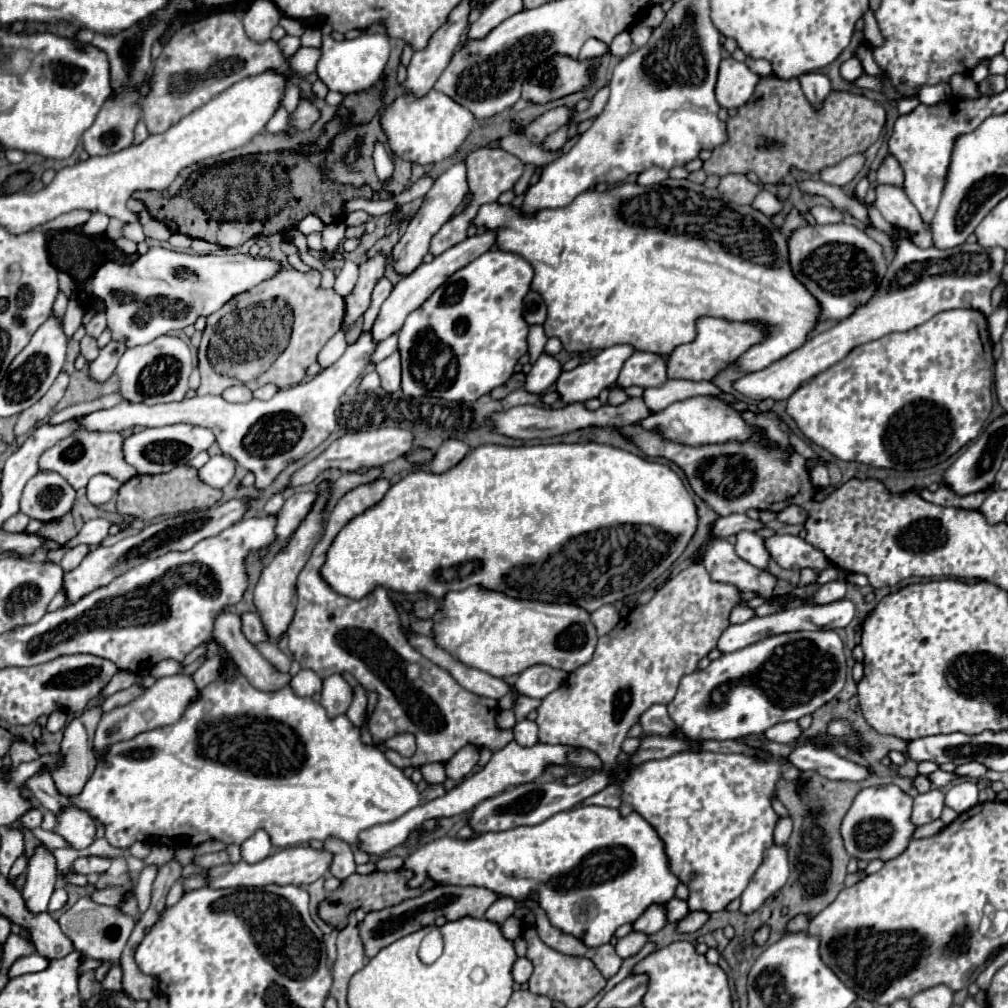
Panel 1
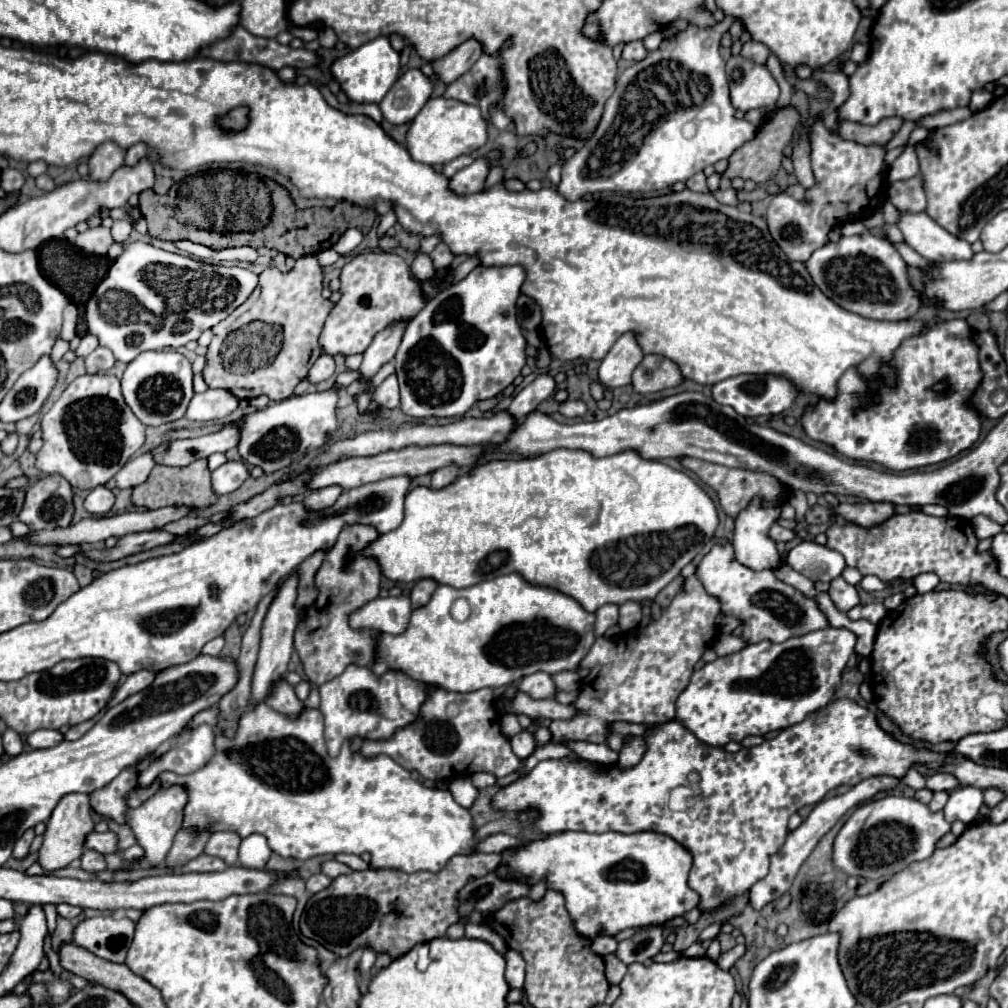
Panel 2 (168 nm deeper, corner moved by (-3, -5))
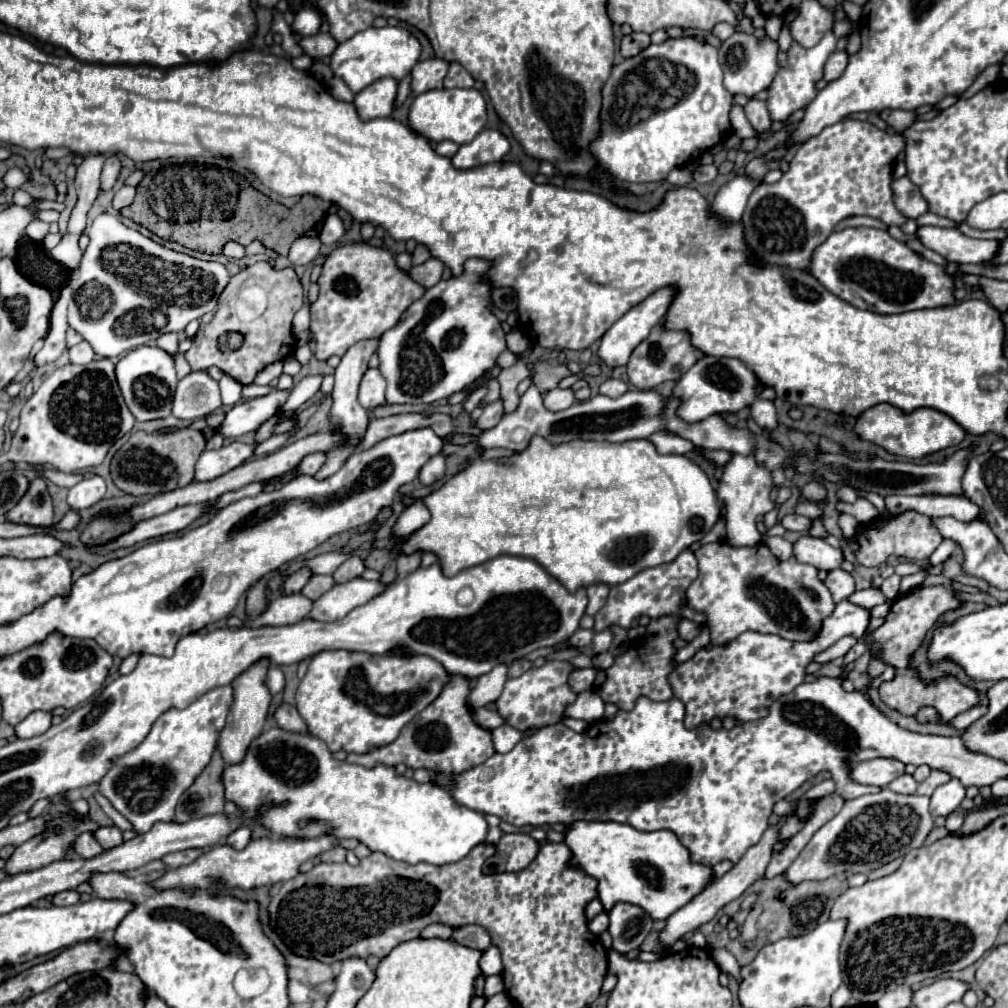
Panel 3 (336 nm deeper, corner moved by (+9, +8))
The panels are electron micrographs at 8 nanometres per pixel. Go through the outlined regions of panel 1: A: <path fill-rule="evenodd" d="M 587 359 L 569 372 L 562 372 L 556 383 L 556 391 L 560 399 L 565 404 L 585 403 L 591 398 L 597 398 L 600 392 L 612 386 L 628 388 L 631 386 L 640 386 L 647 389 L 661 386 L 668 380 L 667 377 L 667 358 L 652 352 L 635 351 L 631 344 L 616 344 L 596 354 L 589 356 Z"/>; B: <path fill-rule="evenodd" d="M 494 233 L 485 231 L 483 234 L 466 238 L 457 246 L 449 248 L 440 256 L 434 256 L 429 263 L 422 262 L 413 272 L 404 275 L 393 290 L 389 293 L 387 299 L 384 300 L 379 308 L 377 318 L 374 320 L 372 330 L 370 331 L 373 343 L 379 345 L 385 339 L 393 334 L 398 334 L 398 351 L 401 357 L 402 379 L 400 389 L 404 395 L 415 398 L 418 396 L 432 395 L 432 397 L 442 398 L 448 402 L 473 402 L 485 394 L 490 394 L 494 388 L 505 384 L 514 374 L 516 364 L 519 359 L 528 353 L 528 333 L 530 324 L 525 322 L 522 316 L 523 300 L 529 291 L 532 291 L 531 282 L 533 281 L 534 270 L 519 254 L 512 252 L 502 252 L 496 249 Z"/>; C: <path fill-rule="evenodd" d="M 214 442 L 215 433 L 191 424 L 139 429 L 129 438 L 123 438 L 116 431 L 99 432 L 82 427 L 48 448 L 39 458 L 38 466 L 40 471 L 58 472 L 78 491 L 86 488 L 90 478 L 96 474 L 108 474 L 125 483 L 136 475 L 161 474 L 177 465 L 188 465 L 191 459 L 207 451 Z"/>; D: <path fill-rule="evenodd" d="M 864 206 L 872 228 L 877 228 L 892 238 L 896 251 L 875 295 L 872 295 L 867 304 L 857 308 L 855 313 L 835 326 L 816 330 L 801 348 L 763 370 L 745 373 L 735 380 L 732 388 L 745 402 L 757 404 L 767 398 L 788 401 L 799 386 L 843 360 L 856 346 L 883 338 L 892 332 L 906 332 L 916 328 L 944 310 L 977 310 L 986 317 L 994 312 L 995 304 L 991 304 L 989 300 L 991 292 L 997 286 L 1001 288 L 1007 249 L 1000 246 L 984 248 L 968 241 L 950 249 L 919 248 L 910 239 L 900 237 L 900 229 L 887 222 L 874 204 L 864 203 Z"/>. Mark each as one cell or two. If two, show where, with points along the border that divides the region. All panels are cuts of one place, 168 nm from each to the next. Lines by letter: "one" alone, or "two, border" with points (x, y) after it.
A: two, border (636, 351), (622, 364), (616, 384)
B: two, border (494, 248), (481, 253), (457, 269), (404, 320), (398, 333)
C: two, border (124, 438), (121, 446), (123, 457), (137, 474)
D: one

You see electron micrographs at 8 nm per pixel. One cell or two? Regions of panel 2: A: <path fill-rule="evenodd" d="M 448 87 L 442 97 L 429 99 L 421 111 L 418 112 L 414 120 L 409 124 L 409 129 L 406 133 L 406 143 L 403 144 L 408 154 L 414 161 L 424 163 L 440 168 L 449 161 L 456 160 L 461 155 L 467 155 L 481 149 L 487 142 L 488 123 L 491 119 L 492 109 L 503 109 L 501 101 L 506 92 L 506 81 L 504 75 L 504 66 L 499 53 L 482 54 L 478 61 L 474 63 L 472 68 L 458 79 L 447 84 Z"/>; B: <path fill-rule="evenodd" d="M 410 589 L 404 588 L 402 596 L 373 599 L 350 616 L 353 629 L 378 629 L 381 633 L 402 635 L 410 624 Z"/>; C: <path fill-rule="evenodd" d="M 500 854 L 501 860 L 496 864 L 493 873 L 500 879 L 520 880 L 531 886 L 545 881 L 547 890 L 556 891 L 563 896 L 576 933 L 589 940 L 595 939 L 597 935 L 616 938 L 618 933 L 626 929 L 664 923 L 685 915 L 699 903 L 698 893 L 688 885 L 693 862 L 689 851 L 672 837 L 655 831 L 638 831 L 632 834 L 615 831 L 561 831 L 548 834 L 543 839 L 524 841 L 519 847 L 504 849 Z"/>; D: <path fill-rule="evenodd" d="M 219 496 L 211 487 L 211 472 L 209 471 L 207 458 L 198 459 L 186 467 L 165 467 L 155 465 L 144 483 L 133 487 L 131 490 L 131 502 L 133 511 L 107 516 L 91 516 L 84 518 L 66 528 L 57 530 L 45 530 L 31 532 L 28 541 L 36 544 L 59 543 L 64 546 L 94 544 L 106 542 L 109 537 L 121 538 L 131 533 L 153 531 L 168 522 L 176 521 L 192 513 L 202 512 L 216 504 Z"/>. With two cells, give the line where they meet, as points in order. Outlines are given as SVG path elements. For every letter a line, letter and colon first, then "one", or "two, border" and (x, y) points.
A: two, border (442, 96), (474, 104), (480, 110), (482, 117), (487, 123)
B: one
C: one
D: two, border (134, 509), (154, 509), (168, 505), (183, 505), (187, 506), (192, 512)

